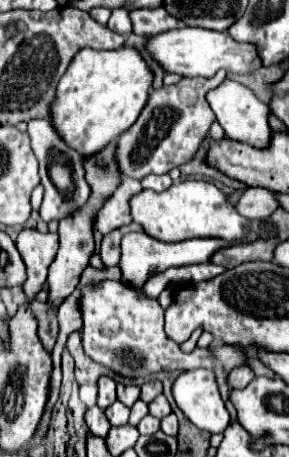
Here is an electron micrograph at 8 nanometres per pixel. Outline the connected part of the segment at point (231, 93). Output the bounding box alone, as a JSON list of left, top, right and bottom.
[206,79,272,149]

